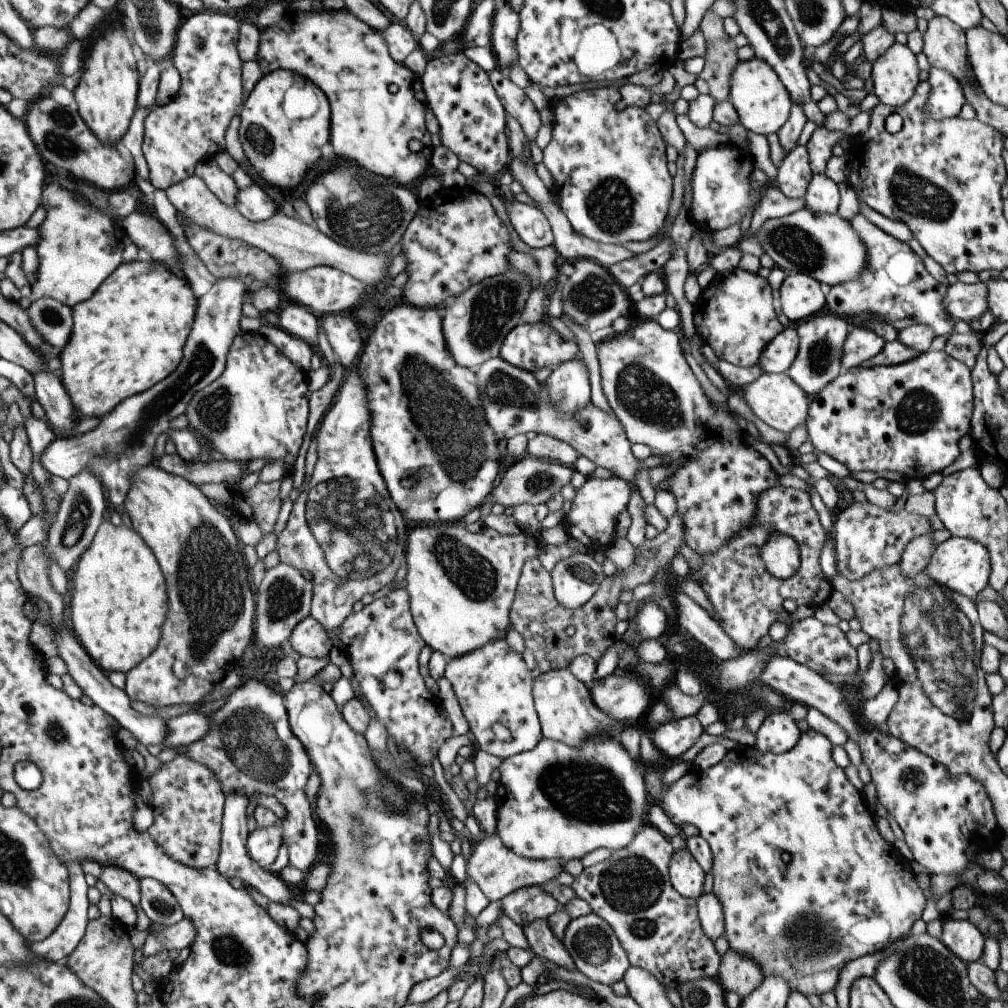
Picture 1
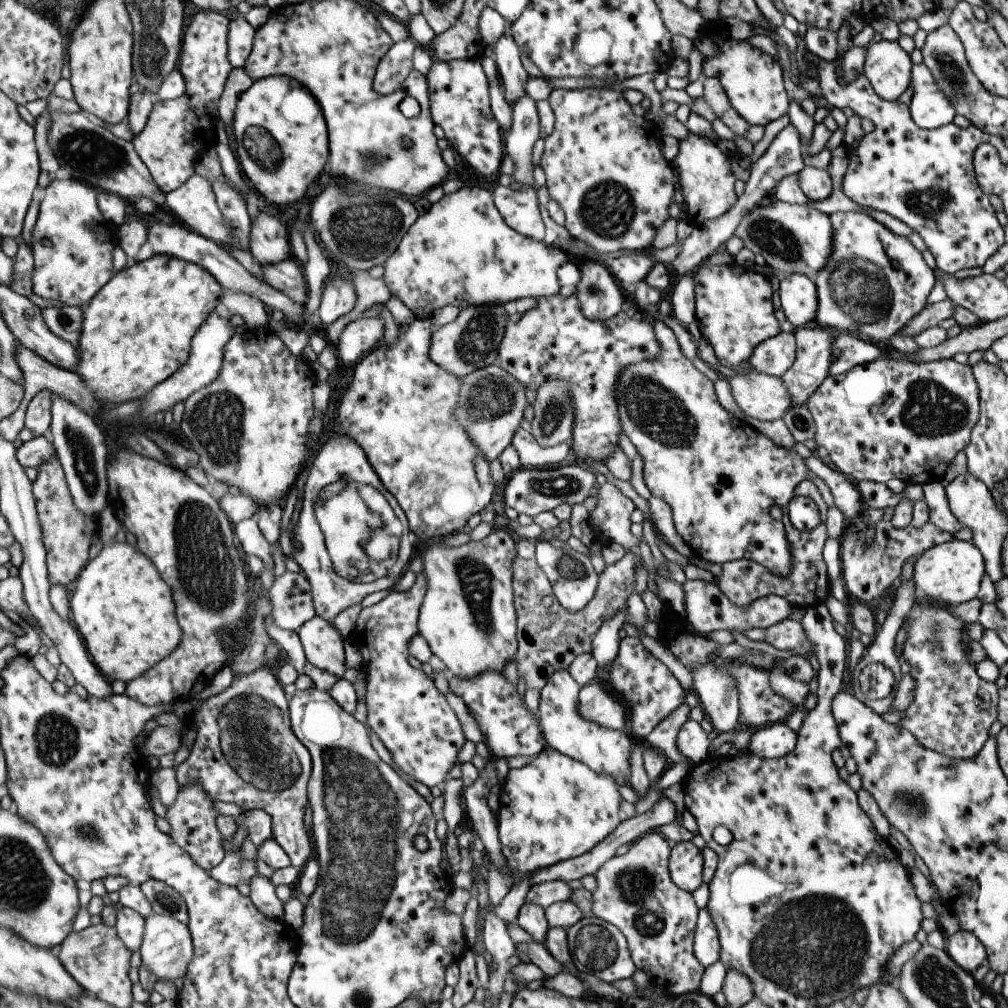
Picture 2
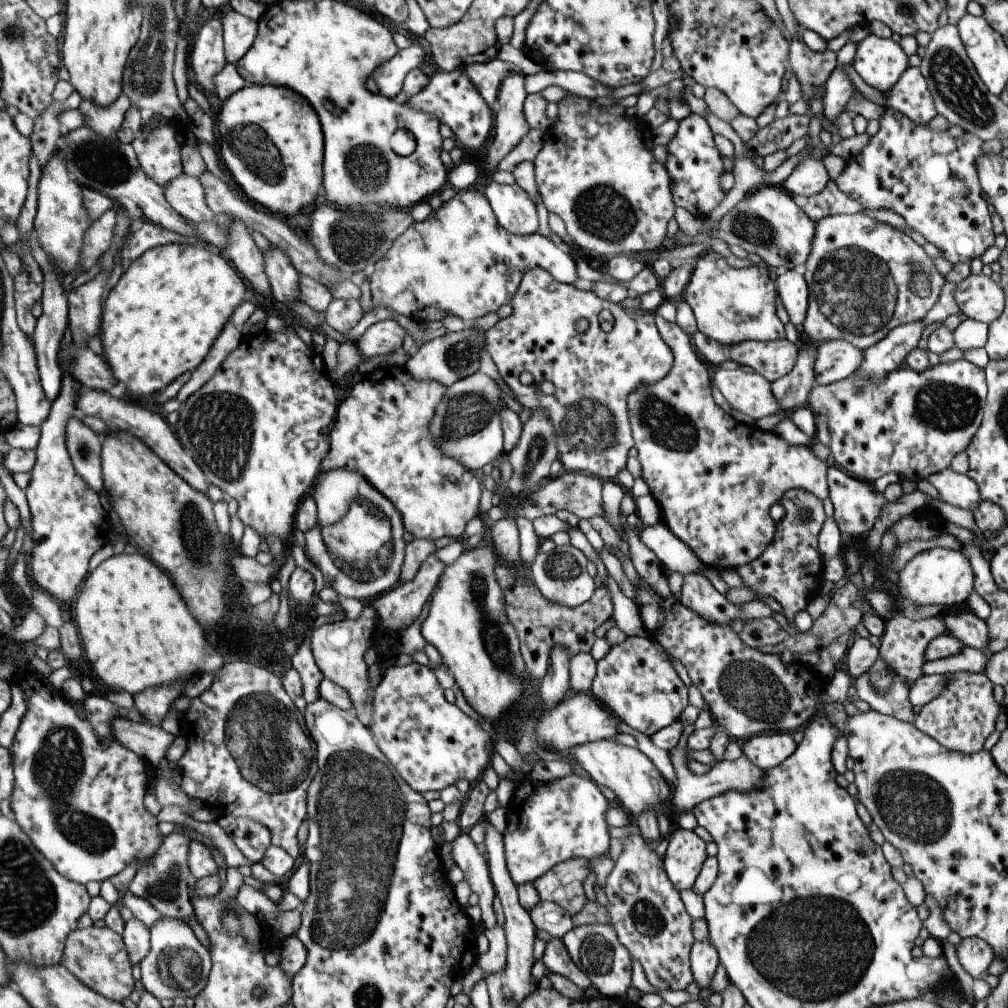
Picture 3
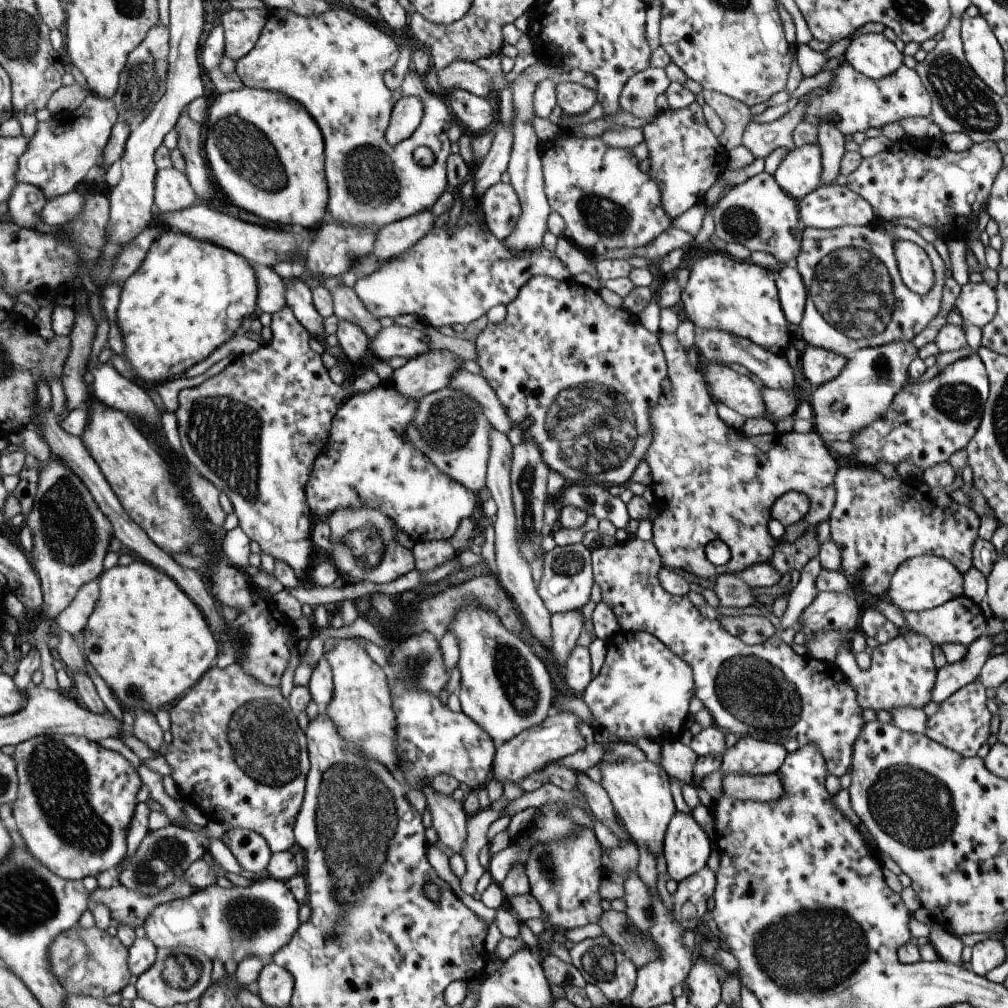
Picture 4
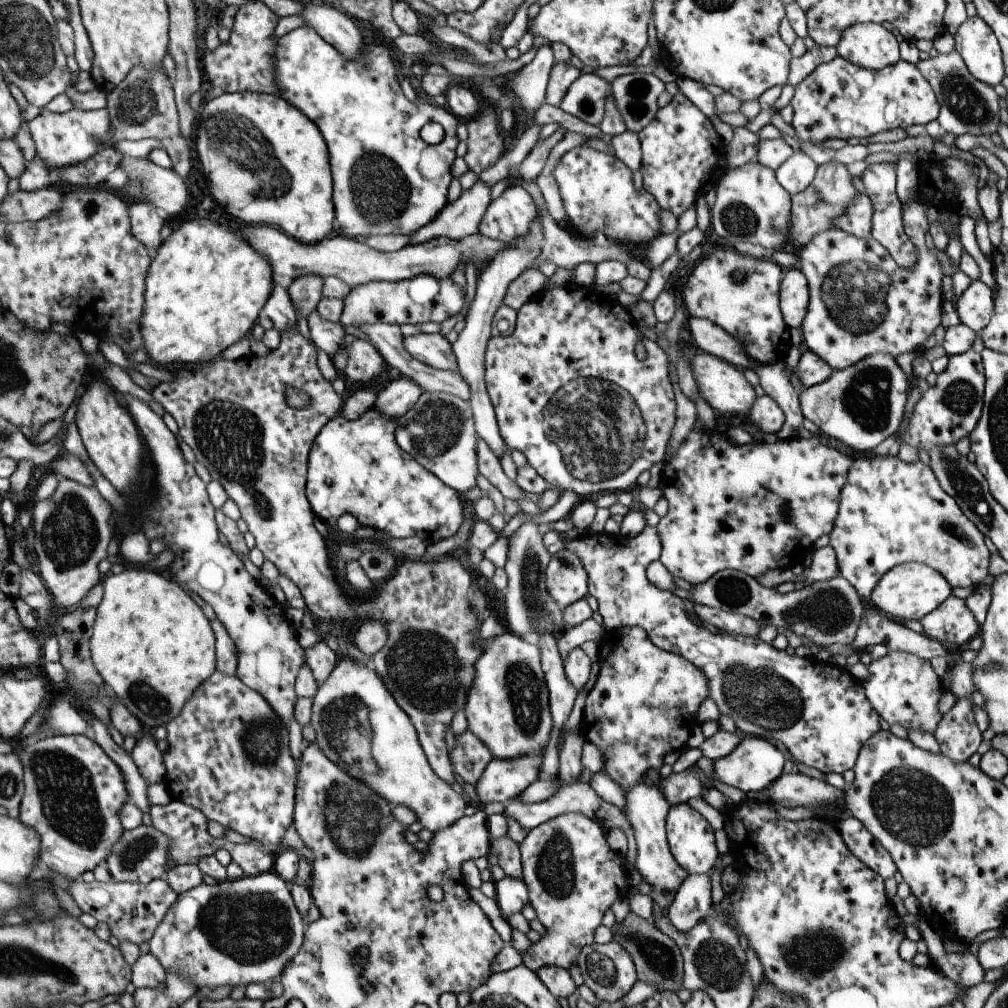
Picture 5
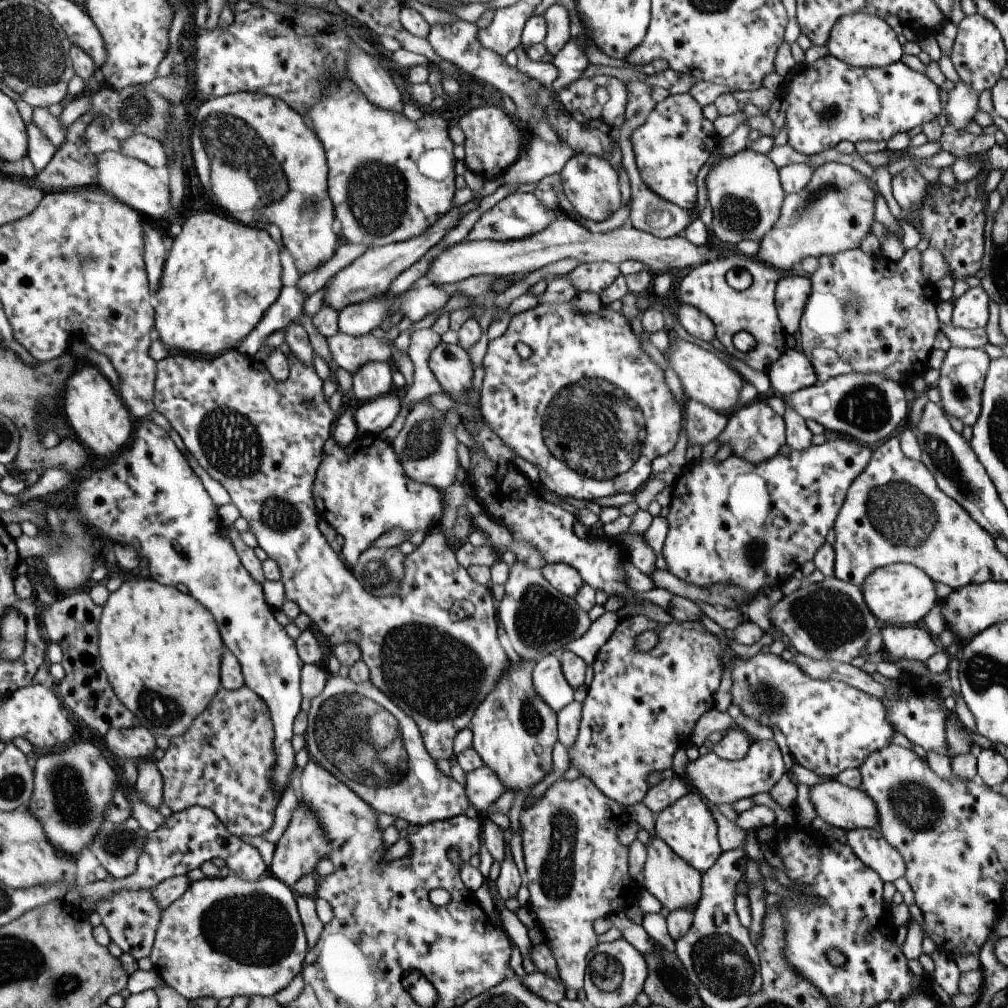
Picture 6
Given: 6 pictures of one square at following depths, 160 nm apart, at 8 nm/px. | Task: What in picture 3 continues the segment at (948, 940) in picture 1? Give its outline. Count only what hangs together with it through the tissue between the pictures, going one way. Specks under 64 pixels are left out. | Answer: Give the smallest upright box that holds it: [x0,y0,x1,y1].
[955,937,994,980]

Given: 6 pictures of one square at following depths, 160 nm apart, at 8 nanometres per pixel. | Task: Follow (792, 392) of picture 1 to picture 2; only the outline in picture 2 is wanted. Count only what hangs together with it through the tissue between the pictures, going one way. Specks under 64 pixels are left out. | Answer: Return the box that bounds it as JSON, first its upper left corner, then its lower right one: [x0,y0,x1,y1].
[724,370,791,422]

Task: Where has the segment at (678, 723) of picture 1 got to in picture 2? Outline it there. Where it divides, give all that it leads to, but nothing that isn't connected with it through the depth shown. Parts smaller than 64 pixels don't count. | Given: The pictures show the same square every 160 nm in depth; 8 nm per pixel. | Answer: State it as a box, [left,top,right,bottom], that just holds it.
[676,719,710,763]

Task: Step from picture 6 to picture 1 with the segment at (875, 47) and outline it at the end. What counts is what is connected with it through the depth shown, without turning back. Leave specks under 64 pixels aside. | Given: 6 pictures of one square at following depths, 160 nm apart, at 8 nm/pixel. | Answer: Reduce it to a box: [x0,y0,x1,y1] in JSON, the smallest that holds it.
[871,44,918,108]

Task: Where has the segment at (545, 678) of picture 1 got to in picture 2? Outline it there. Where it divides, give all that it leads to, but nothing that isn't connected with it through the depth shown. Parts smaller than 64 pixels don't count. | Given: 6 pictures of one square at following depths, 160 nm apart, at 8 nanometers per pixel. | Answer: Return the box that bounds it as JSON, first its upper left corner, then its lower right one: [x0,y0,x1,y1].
[538,670,633,783]

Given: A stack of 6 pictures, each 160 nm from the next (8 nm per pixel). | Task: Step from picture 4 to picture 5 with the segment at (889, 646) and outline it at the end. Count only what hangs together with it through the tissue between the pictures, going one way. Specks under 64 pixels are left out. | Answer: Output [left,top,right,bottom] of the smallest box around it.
[860,651,943,734]

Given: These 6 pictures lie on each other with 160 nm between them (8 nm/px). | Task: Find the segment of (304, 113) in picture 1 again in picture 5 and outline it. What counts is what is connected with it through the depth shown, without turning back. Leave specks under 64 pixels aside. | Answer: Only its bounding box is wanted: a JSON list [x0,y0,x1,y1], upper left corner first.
[192,93,334,245]

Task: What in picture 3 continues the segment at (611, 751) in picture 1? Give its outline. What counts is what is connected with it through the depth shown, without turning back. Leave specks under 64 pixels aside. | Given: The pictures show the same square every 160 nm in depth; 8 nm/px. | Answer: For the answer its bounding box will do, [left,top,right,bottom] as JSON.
[502,773,609,886]

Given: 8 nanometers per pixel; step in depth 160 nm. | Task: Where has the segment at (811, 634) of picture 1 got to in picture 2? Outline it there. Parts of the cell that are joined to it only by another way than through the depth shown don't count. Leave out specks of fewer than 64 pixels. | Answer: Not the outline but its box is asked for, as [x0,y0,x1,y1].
[763,619,812,659]

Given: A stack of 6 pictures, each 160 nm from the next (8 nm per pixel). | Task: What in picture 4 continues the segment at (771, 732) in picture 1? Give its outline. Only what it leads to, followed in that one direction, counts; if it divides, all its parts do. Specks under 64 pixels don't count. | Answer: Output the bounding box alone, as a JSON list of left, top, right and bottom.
[719,735,787,775]

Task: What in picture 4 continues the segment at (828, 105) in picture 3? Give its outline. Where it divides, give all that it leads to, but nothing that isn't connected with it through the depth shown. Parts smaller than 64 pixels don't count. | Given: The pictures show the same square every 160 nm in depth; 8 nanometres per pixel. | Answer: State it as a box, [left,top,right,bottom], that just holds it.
[816,120,844,187]

